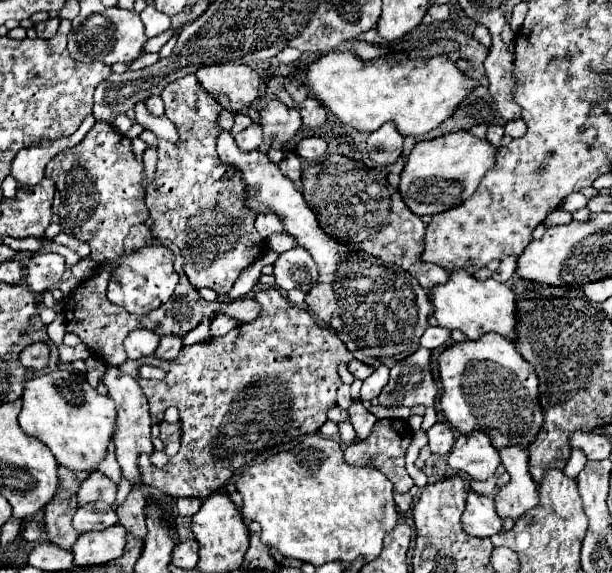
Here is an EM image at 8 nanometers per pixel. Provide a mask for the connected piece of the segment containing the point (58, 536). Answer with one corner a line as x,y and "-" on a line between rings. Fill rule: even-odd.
62,466
58,474
60,474
60,486
52,502
48,502
48,508
44,508
44,522
48,538
54,544
70,550
78,538
78,532
72,528
72,516
78,510
76,492
88,474
72,474

